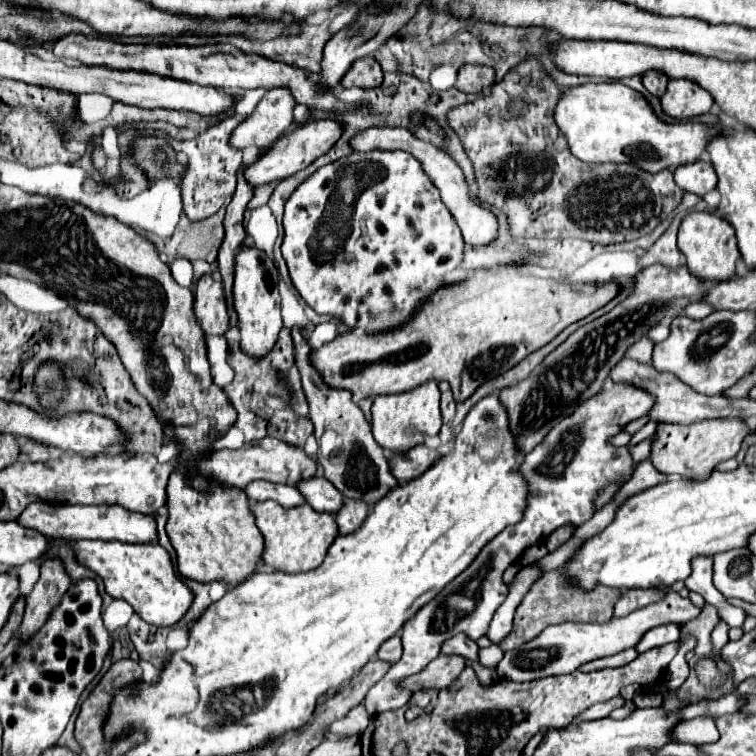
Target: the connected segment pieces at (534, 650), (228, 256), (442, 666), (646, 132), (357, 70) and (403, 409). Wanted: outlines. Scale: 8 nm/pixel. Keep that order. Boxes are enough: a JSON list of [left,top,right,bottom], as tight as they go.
[[497,592,701,682],[217,174,253,328],[399,654,467,694],[555,82,719,172],[341,58,383,88],[373,382,441,454]]

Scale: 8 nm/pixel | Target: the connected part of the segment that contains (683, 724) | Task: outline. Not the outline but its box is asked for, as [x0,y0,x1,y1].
[669,716,719,744]

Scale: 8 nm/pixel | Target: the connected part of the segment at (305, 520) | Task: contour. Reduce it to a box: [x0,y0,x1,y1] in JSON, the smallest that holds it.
[249,500,337,572]

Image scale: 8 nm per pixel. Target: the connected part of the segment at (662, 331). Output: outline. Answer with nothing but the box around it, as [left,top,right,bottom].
[647,322,669,342]

